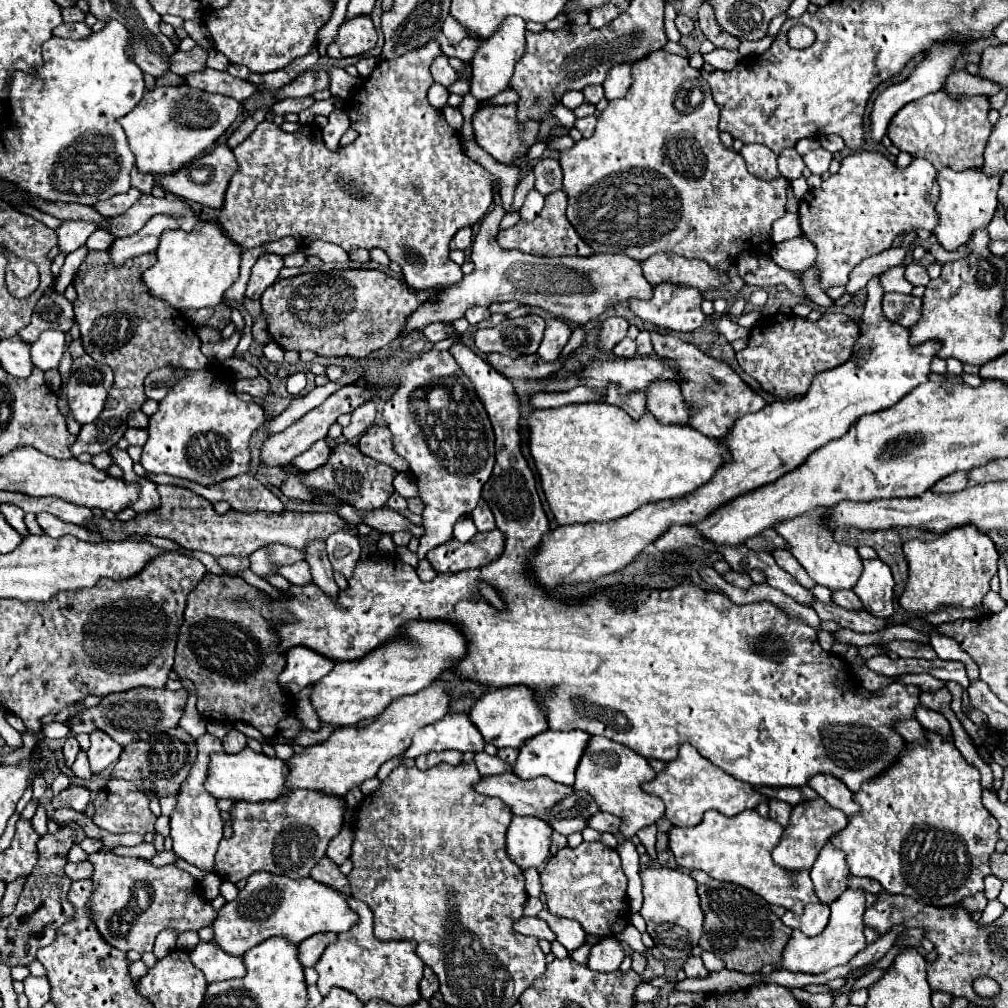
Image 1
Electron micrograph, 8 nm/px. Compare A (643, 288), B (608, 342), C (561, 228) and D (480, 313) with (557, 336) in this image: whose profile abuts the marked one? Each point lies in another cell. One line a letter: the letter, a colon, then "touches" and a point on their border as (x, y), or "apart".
A: touches (560, 318)
B: apart
C: apart
D: apart

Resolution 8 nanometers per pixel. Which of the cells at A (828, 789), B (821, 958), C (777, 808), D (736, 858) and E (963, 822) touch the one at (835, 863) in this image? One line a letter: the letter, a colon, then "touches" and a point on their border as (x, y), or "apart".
A: apart
B: touches (839, 896)
C: apart
D: touches (813, 886)
E: touches (844, 854)

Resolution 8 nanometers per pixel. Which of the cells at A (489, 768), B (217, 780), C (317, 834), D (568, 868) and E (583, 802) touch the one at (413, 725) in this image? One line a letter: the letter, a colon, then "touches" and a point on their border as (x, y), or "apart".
A: apart
B: touches (285, 776)
C: touches (317, 790)
D: apart
E: apart

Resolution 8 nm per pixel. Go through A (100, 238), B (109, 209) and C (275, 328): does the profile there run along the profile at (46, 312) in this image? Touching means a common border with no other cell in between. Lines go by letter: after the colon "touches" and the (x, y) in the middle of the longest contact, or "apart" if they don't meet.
A: apart
B: apart
C: apart

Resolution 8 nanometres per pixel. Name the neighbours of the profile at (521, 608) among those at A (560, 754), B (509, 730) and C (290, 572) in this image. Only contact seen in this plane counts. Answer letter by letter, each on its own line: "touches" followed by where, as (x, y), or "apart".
A: touches (570, 730)
B: touches (534, 698)
C: touches (303, 584)

